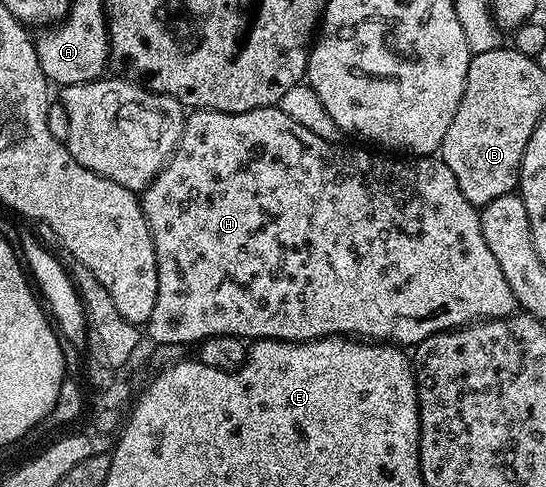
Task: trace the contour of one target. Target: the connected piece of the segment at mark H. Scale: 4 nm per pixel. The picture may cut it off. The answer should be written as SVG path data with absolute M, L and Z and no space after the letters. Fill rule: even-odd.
M272 107L272 108L269 108L269 109L254 109L254 110L253 110L253 111L241 111L241 112L240 112L240 113L222 113L222 112L221 112L221 111L213 111L213 110L212 110L212 109L196 109L196 110L194 110L194 111L191 111L191 112L188 112L188 113L187 113L187 114L186 114L186 117L185 117L185 120L184 120L184 123L183 123L183 130L182 130L182 131L181 131L181 139L180 139L180 140L179 140L179 146L177 146L177 147L176 147L176 149L175 149L175 152L174 152L174 153L172 153L172 155L171 155L171 157L170 157L170 158L169 158L169 159L168 159L168 160L167 160L167 161L166 161L166 163L165 163L165 164L163 164L163 169L162 169L162 170L161 170L161 172L159 172L159 173L158 173L158 174L157 174L157 175L156 175L156 177L154 177L154 179L152 179L152 181L150 181L150 182L149 182L149 183L148 183L148 184L147 184L147 188L146 188L146 189L144 189L144 190L142 190L142 193L141 193L141 200L142 200L142 202L143 202L143 214L144 214L144 215L145 215L145 219L146 219L146 220L147 220L147 222L148 222L148 223L149 223L149 235L153 235L153 247L154 247L154 248L155 248L155 254L156 254L156 255L157 255L157 303L156 303L156 304L155 304L155 306L153 306L153 315L152 315L152 316L151 316L151 318L149 318L149 319L148 319L148 320L147 320L147 324L146 324L146 326L145 326L145 333L146 333L146 336L147 336L147 333L148 333L148 335L149 335L149 336L151 336L151 337L152 337L152 339L153 339L153 340L155 340L155 342L154 342L154 344L155 344L155 345L156 345L156 346L161 346L161 345L182 345L182 346L184 346L184 347L190 347L190 345L191 345L191 344L192 344L192 345L191 345L191 346L194 346L194 345L195 345L195 344L196 344L196 343L198 343L198 342L200 342L200 341L203 341L203 340L204 340L204 339L206 339L206 337L220 337L220 336L221 336L221 335L233 335L233 336L234 336L234 337L241 337L241 338L244 338L244 339L262 339L262 338L264 338L264 337L271 337L271 338L273 338L273 339L274 339L274 341L316 341L316 340L317 340L317 339L321 339L321 338L322 338L322 337L353 337L353 338L356 338L356 339L370 339L370 340L372 340L372 341L374 341L374 342L376 342L376 343L390 343L390 344L392 344L392 345L398 345L398 346L400 346L400 347L414 347L414 346L416 346L416 345L420 345L420 344L421 344L421 343L422 343L422 341L424 341L424 340L425 340L425 339L429 339L429 338L430 338L430 337L432 337L432 335L434 335L434 333L444 333L444 332L445 332L445 330L447 330L447 329L459 329L459 328L461 328L461 327L462 327L462 326L463 326L463 325L469 325L469 324L471 324L471 322L473 322L473 321L486 321L486 320L488 320L488 319L490 319L490 318L493 318L493 317L509 317L509 316L511 316L511 314L512 314L512 313L514 313L514 312L516 312L516 309L517 309L517 306L516 306L516 303L515 303L515 296L514 296L514 295L513 295L513 291L509 291L509 283L508 283L508 281L506 281L506 280L505 280L505 274L503 274L503 272L502 272L502 271L501 271L501 267L500 267L500 265L499 265L499 264L497 264L497 258L495 258L495 257L494 257L494 256L493 256L493 251L489 251L489 243L485 243L485 235L481 235L481 223L480 223L480 222L479 222L479 209L478 209L478 208L476 208L476 206L473 206L473 205L471 205L471 204L470 204L470 203L469 203L469 199L465 199L465 195L461 195L461 187L457 187L457 179L453 179L453 171L449 171L449 167L448 167L448 166L447 166L447 164L445 164L445 162L444 162L444 161L443 161L443 160L441 160L441 159L440 159L440 158L439 158L439 157L438 157L438 156L435 156L435 155L432 155L432 156L430 156L430 157L413 157L413 156L407 156L407 155L384 155L384 154L383 154L383 153L382 153L382 152L379 152L379 151L372 151L372 150L371 150L371 149L370 149L370 148L367 148L367 149L368 149L368 150L367 150L367 149L347 149L347 150L343 150L343 149L338 149L338 148L339 148L339 147L340 147L340 146L339 146L339 145L338 145L338 144L336 144L336 142L334 142L334 141L326 141L326 140L325 140L325 139L320 139L320 138L319 138L319 136L317 136L317 135L313 135L313 131L308 131L308 130L307 130L307 128L305 128L305 127L301 127L301 123L296 123L296 121L294 121L294 120L293 120L293 119L289 119L289 115L285 115L285 111L281 111L281 110L280 110L280 109L279 109L279 108L278 108L278 107Z

